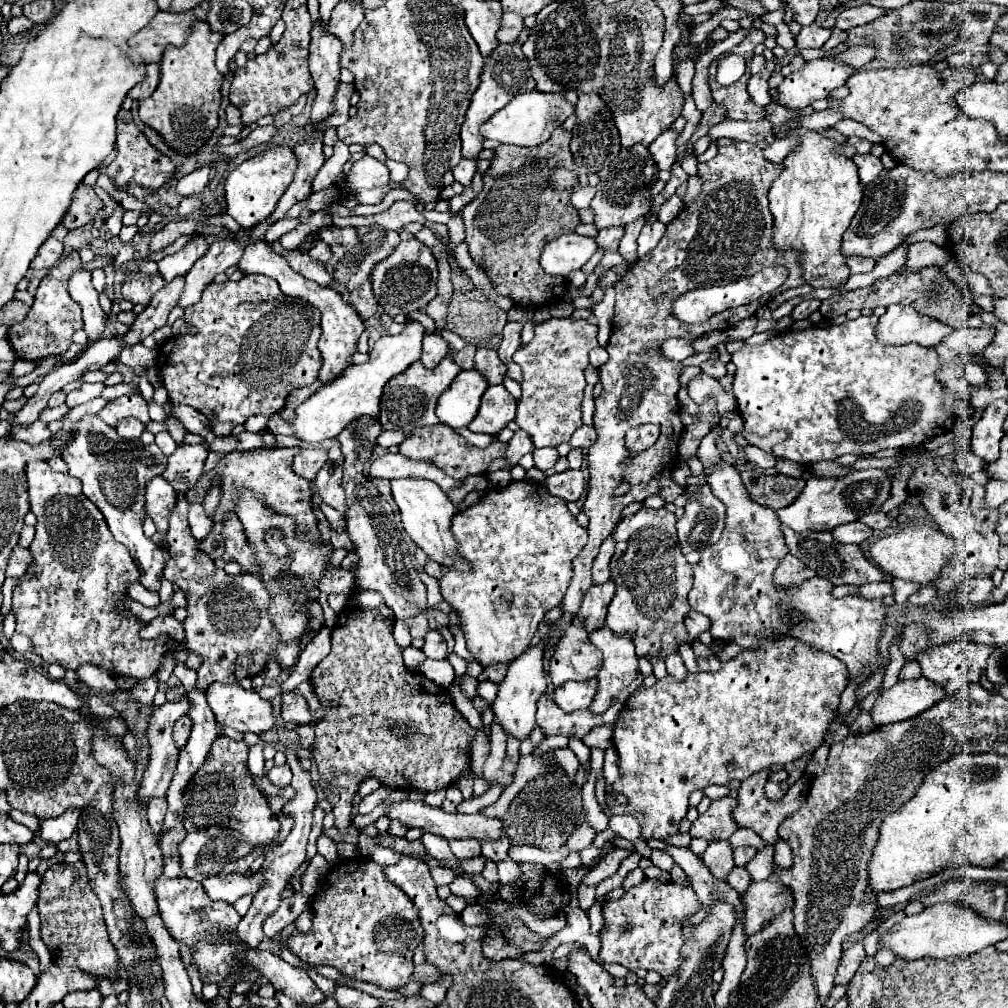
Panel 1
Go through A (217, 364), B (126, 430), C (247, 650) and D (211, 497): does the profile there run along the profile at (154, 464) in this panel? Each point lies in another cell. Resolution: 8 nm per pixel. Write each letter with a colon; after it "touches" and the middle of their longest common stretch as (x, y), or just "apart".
A: apart
B: touches (125, 437)
C: touches (168, 560)
D: apart

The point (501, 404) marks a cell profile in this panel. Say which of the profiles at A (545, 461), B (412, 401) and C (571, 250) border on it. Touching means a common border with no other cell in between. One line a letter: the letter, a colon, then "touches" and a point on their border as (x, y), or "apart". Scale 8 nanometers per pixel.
A: apart
B: apart
C: apart

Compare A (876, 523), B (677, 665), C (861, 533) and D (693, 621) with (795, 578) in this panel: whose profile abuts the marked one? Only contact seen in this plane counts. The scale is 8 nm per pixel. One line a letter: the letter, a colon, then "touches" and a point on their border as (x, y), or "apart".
A: apart
B: apart
C: apart
D: apart

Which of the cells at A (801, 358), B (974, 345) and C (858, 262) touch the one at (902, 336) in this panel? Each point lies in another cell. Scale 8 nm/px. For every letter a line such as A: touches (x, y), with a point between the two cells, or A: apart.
A: touches (898, 344)
B: touches (947, 335)
C: apart

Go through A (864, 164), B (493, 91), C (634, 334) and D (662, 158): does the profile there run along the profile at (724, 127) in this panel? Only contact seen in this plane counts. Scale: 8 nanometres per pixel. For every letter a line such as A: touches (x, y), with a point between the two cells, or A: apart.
A: apart
B: apart
C: touches (741, 140)
D: apart

